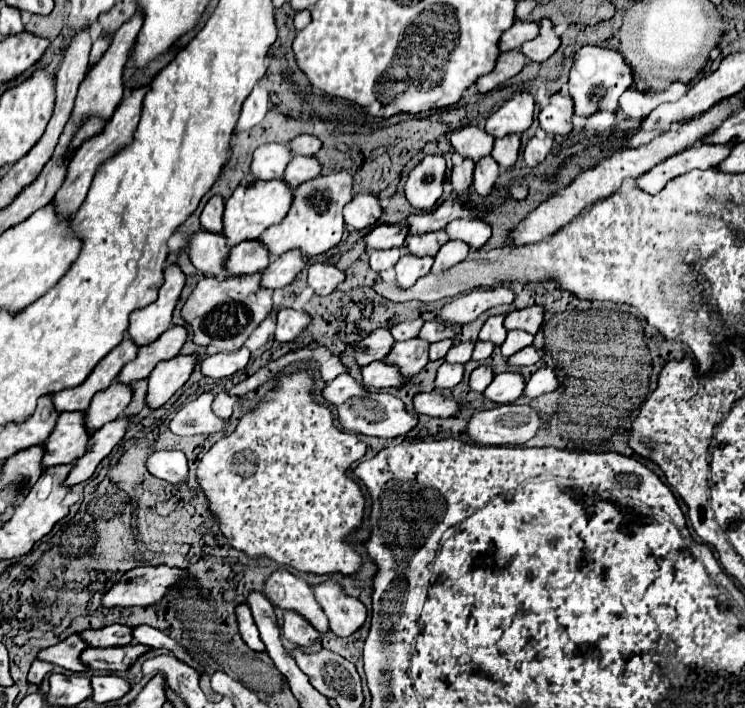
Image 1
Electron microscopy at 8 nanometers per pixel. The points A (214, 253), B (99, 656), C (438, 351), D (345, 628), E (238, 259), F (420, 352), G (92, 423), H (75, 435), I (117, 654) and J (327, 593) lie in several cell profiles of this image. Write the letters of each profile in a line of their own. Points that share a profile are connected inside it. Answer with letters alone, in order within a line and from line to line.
A
B I
C
D J
E
F
G
H

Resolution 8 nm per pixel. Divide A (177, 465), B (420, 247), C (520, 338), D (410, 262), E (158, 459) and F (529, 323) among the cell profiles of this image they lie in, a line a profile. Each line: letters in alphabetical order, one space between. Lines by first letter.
A E
B
C
D
F

